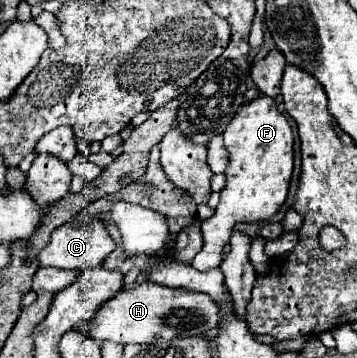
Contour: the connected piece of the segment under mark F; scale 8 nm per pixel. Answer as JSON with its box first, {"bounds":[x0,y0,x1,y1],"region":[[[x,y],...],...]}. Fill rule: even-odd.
{"bounds":[193,95,293,271],"region":[[[261,95],[243,105],[223,133],[229,163],[225,169],[227,185],[221,191],[221,203],[215,215],[203,221],[203,249],[195,255],[193,267],[209,271],[219,265],[221,251],[229,243],[231,231],[241,223],[265,223],[283,207],[293,175],[293,131],[285,115],[275,107],[275,99]]]}

